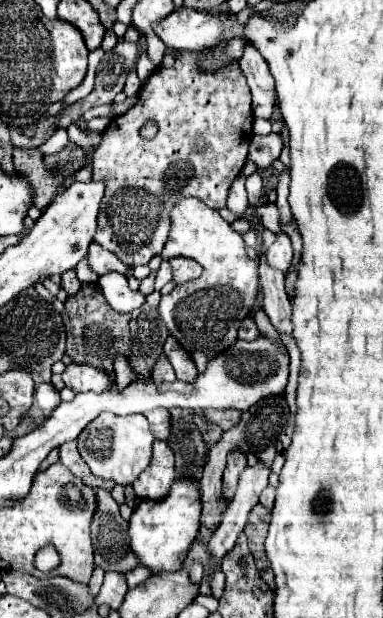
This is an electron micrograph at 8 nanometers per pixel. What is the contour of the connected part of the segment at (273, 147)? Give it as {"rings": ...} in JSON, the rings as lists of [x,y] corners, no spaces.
{"rings":[[[270,133],[266,137],[252,135],[248,159],[254,161],[258,165],[258,169],[266,169],[280,157],[282,147],[284,147],[284,143],[282,143],[280,133]]]}

